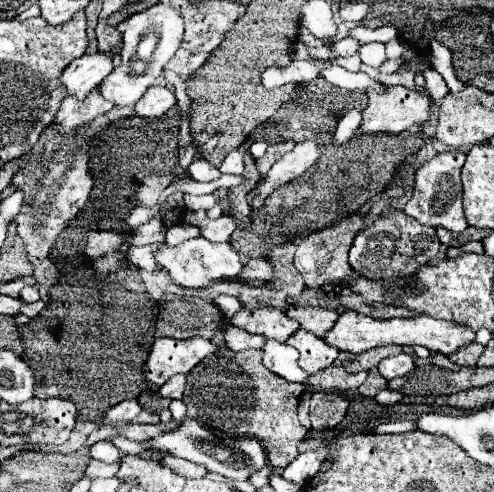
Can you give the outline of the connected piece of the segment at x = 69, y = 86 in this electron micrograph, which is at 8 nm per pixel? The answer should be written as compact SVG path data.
M113 48L111 52L97 52L97 54L85 54L77 60L73 60L61 74L61 84L67 92L67 96L75 96L79 102L89 96L89 92L103 82L103 78L111 72L113 54L119 54L119 48Z

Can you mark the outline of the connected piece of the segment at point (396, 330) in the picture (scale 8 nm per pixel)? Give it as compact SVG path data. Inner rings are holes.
M343 310L335 328L331 328L331 332L327 332L327 336L323 338L327 344L335 346L341 352L353 352L353 354L361 354L365 350L371 350L375 346L385 346L385 344L401 344L401 346L413 346L413 344L421 344L425 348L429 348L431 352L441 352L441 354L451 354L459 348L463 348L465 344L473 342L475 332L467 330L463 326L455 326L447 320L437 320L437 318L429 318L429 316L417 316L417 318L389 318L389 320L375 320L369 316L363 316L355 310Z

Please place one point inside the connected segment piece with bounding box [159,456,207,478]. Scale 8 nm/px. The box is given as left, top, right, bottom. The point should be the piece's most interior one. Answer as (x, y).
(182, 467)

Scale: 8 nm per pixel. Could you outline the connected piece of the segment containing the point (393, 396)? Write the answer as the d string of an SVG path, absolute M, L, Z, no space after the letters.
M381 390L381 392L375 396L375 400L377 400L379 404L383 404L383 406L391 406L391 404L397 404L397 402L401 400L401 396L403 396L403 394L397 394L397 392L391 392L391 390Z

